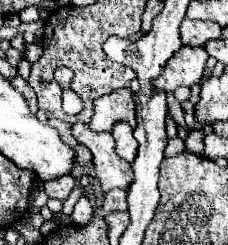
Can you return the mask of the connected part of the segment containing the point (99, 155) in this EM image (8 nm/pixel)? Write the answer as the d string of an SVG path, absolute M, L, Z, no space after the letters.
M76 122L70 128L72 128L72 136L92 152L96 178L102 190L104 192L112 188L126 190L128 180L132 180L132 172L130 172L130 164L114 152L112 134L110 132L92 132L90 126L84 122Z

